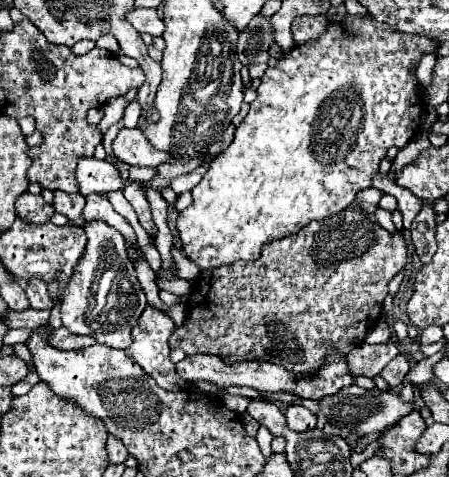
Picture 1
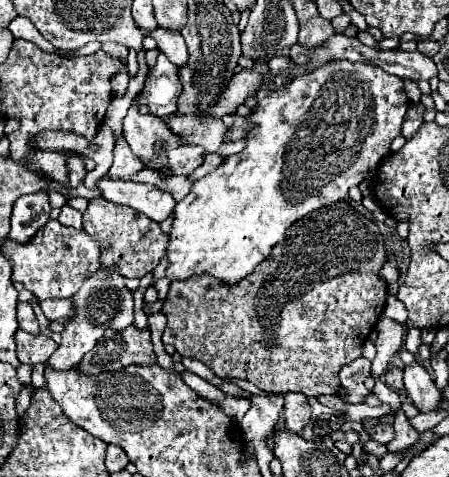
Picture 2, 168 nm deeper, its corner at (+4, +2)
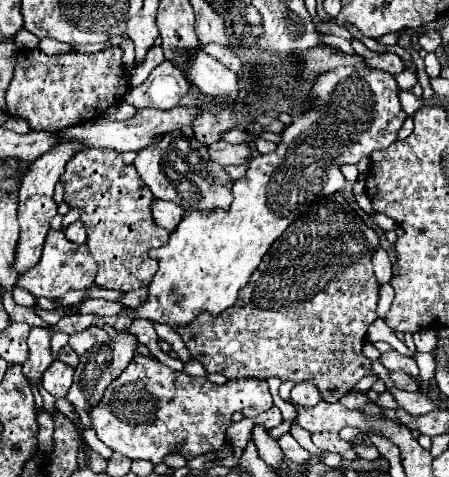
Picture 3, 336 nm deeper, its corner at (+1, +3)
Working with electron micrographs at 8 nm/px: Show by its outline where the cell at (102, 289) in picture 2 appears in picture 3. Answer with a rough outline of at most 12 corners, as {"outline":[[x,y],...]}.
{"outline":[[56,360],[42,386],[58,400],[68,394],[74,370]]}

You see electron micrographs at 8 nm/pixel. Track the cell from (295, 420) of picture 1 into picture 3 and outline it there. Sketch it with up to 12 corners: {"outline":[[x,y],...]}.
{"outline":[[296,384],[292,400],[312,408],[322,400],[312,384]]}

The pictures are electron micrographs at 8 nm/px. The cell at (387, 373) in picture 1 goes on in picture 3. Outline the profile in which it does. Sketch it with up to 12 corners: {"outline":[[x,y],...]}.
{"outline":[[392,372],[392,380],[400,390],[416,392],[418,382],[404,372]]}

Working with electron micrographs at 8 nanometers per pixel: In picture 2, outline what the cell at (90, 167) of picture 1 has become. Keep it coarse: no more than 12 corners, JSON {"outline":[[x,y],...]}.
{"outline":[[97,179],[107,201],[133,207],[157,223],[175,207],[155,185]]}

